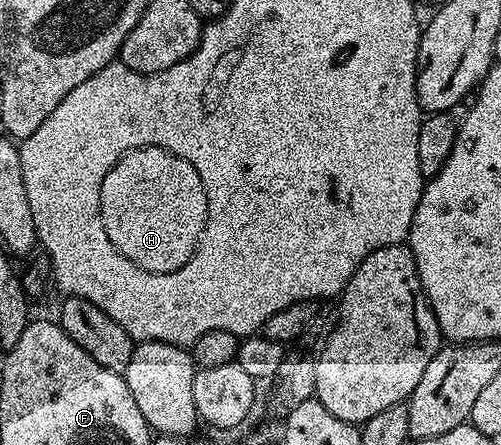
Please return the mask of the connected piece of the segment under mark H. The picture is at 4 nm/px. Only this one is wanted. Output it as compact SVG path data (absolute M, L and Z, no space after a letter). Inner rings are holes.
M155 146L131 150L110 169L99 188L99 206L113 247L155 274L179 270L192 258L208 215L207 192L193 165Z

